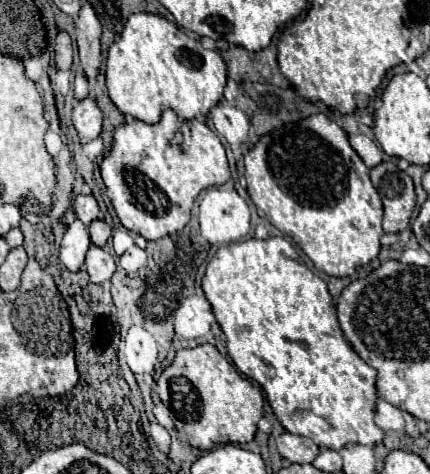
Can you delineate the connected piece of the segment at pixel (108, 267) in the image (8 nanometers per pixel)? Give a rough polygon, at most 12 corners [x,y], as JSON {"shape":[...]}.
{"shape":[[92,244],[86,254],[90,280],[112,278],[116,264],[106,248]]}

